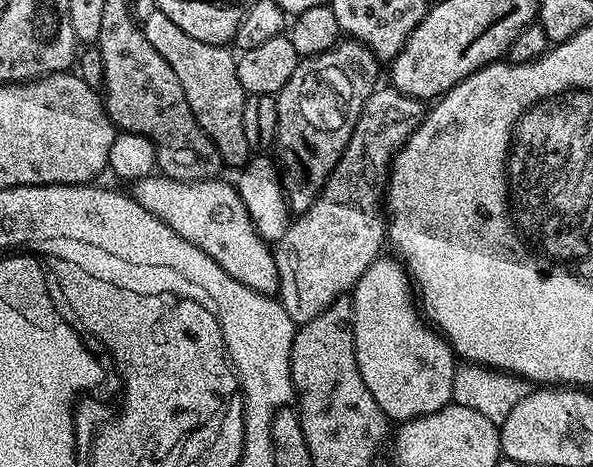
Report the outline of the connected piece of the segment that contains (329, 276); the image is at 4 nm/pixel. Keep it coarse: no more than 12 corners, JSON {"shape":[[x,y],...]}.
{"shape":[[365,100],[341,160],[274,243],[296,324],[354,291],[387,238],[385,187],[425,106]]}

